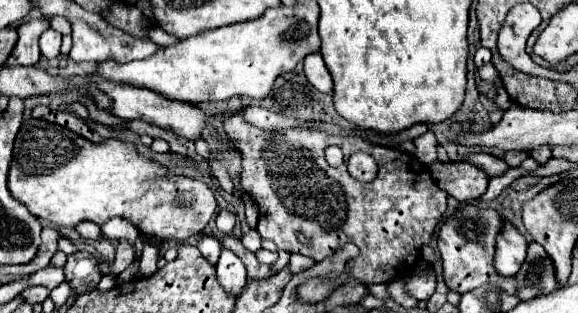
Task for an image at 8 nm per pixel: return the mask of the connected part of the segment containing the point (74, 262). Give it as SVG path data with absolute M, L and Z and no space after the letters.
M77 251L73 255L67 257L65 263L65 279L71 283L71 287L75 289L75 293L83 293L85 289L97 287L101 273L97 269L97 261L91 253L87 251Z

